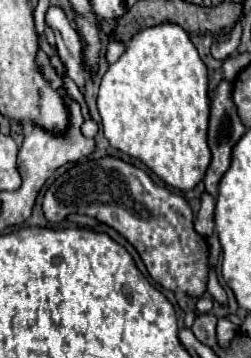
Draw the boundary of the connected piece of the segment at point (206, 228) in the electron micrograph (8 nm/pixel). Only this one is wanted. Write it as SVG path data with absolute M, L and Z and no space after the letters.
M202 194L202 206L200 206L200 212L196 216L196 222L194 222L194 228L198 234L202 234L204 238L210 238L214 234L214 208L216 208L216 202L210 194Z

